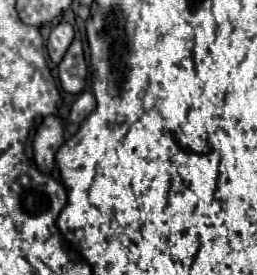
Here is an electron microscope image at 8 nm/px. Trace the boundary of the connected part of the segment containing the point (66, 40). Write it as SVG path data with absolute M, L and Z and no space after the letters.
M60 21L52 33L50 33L50 39L48 39L48 55L54 63L60 63L60 59L64 57L66 49L70 47L74 39L74 29L68 21Z

